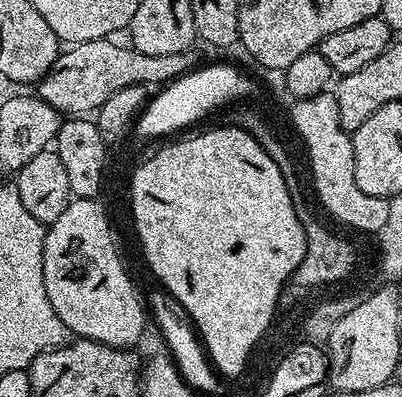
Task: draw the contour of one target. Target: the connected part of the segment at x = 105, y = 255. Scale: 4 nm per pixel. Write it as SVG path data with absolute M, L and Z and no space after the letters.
M70 198L67 209L63 209L63 213L59 213L59 217L53 223L48 224L45 233L45 244L43 245L43 281L47 285L47 301L51 301L51 309L55 309L55 313L59 313L59 321L63 321L63 325L74 336L82 339L90 339L96 343L108 343L110 347L126 347L129 349L136 348L137 342L141 339L141 334L145 331L145 319L147 323L147 307L137 296L137 287L133 284L133 279L129 276L129 271L125 268L125 263L121 260L121 255L117 252L117 243L113 240L113 227L109 224L109 215L105 212L105 207L101 204L100 198L95 199L74 199Z

